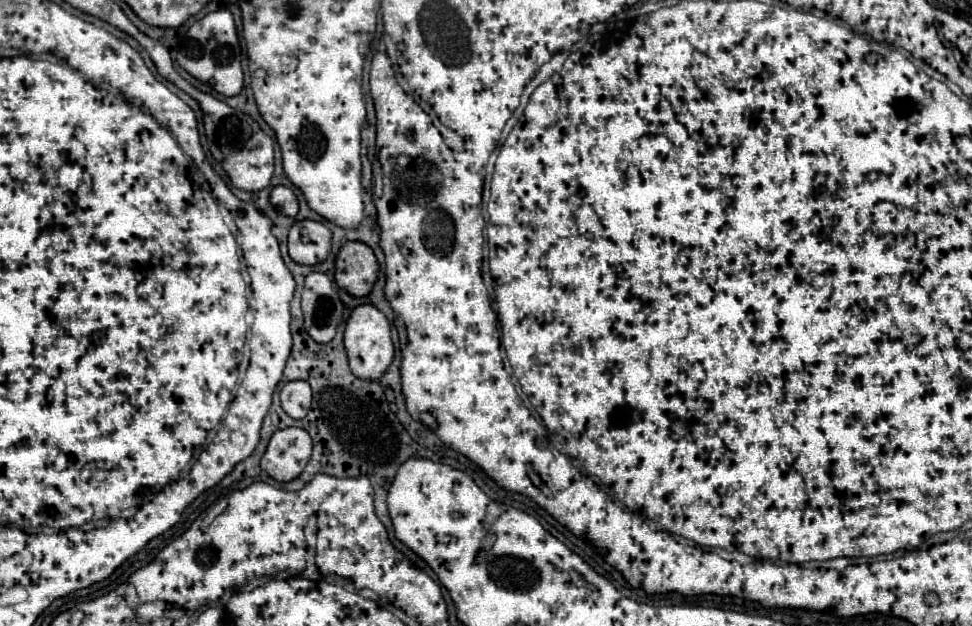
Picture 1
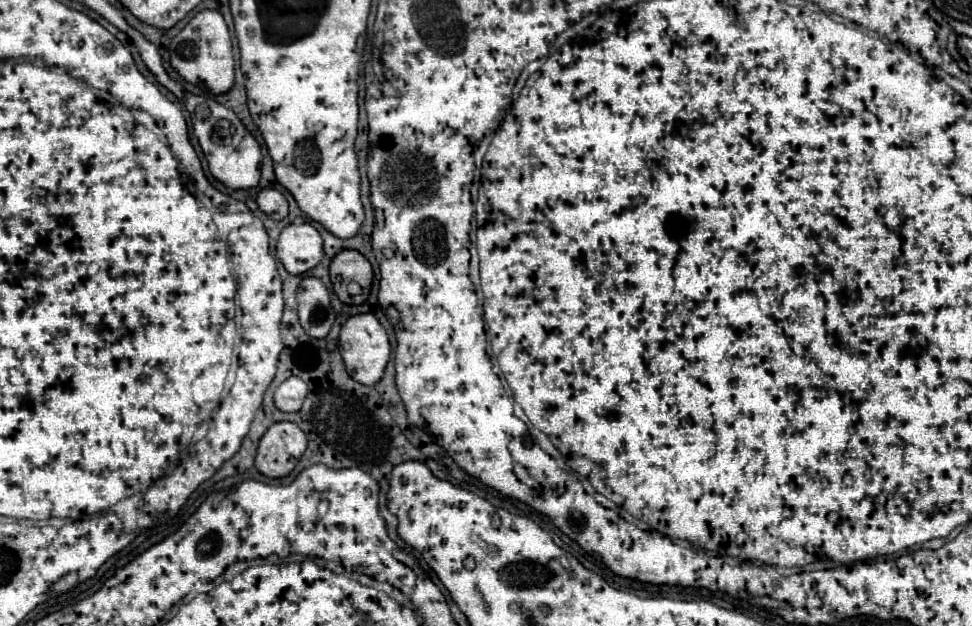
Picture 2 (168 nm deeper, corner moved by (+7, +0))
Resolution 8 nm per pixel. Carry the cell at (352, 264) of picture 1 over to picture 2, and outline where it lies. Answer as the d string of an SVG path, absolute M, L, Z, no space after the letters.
M342 249L330 263L330 281L340 301L354 305L356 299L348 293L348 285L356 281L364 291L368 291L372 285L372 265L360 251Z

